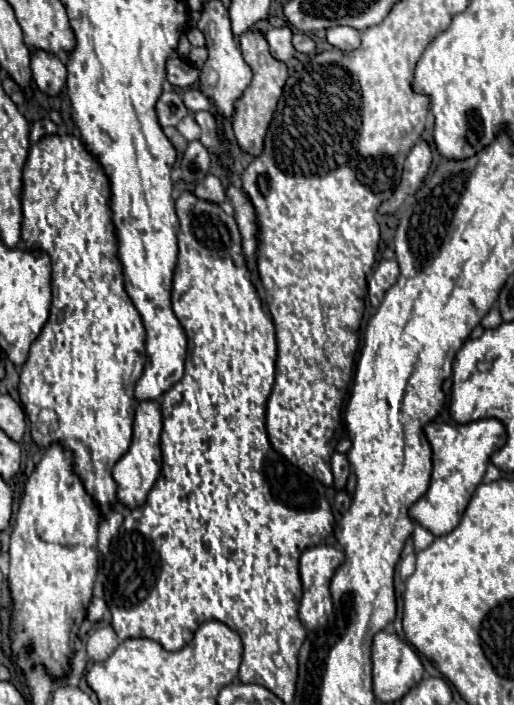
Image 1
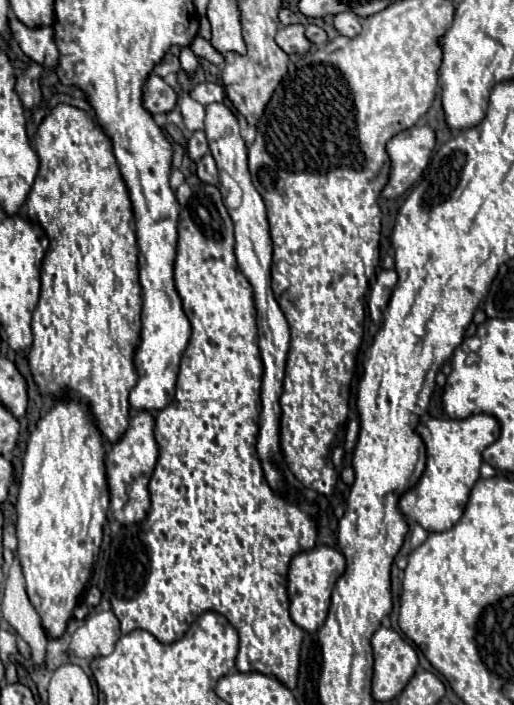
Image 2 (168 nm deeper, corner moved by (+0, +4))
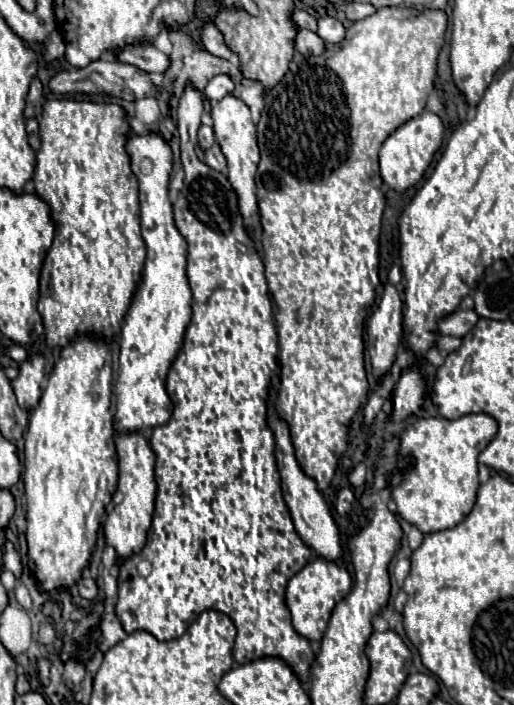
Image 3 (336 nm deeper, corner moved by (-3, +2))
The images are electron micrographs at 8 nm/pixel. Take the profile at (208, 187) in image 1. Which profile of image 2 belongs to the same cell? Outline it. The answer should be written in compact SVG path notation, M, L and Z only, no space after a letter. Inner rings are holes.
M207 152L199 162L197 162L197 176L207 182L207 184L215 184L219 186L219 176L217 176L217 166L213 156Z

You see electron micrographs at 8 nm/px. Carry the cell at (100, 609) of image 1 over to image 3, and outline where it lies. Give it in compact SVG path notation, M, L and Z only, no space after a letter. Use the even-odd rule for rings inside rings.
M82 578L82 580L78 582L78 592L80 592L82 598L94 600L96 594L98 594L98 584L96 584L92 578Z

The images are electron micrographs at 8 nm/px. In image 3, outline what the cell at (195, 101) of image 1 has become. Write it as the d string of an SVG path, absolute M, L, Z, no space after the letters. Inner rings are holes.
M220 74L220 76L212 78L212 80L208 82L208 86L204 88L204 96L206 96L208 100L222 100L224 96L228 96L228 94L232 94L232 92L234 92L234 82L232 82L230 76L226 76L226 74Z

